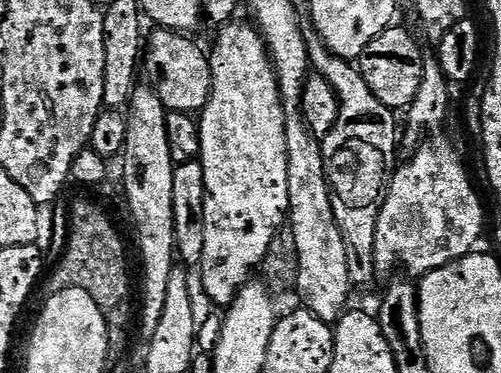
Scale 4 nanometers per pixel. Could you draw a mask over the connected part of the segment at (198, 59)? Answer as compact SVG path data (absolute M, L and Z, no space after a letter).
M156 31L153 37L151 34L150 48L143 54L142 69L145 74L148 72L147 84L158 87L160 97L169 110L195 114L203 111L212 95L212 67L209 54L195 49L192 39L175 31Z

